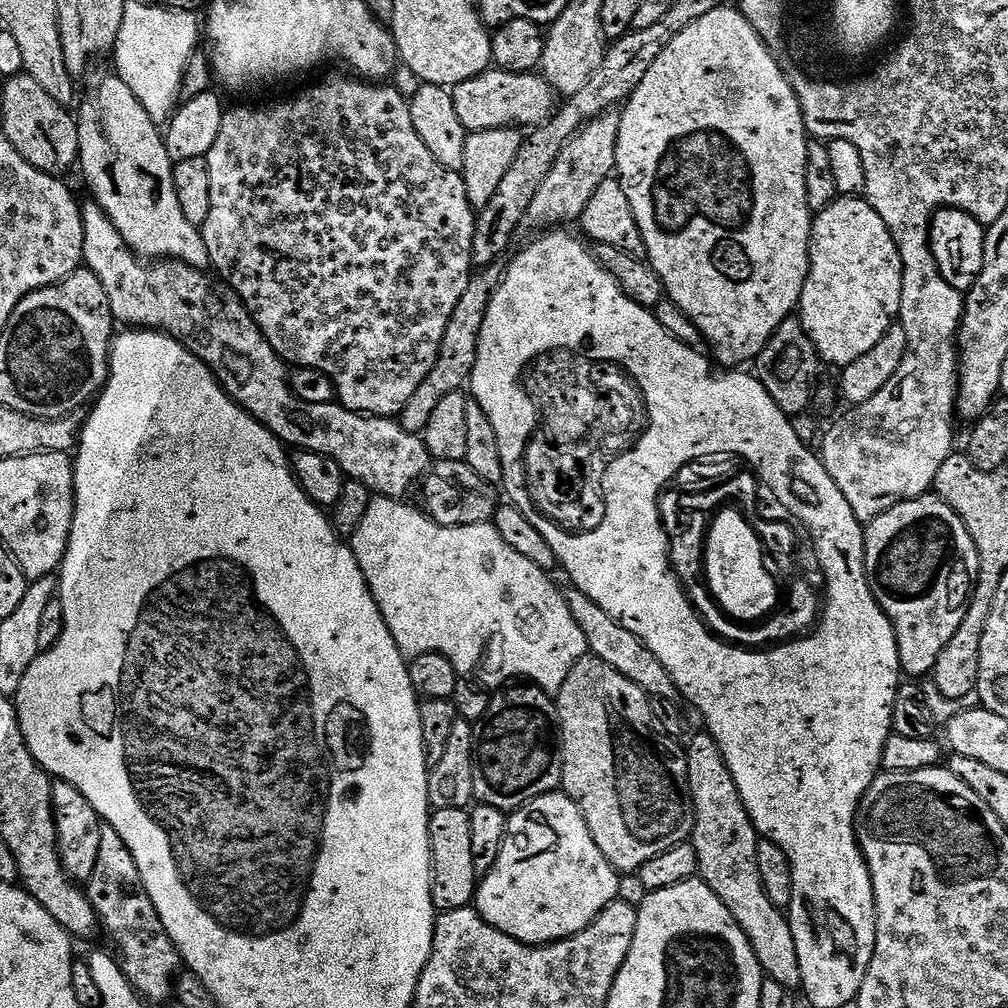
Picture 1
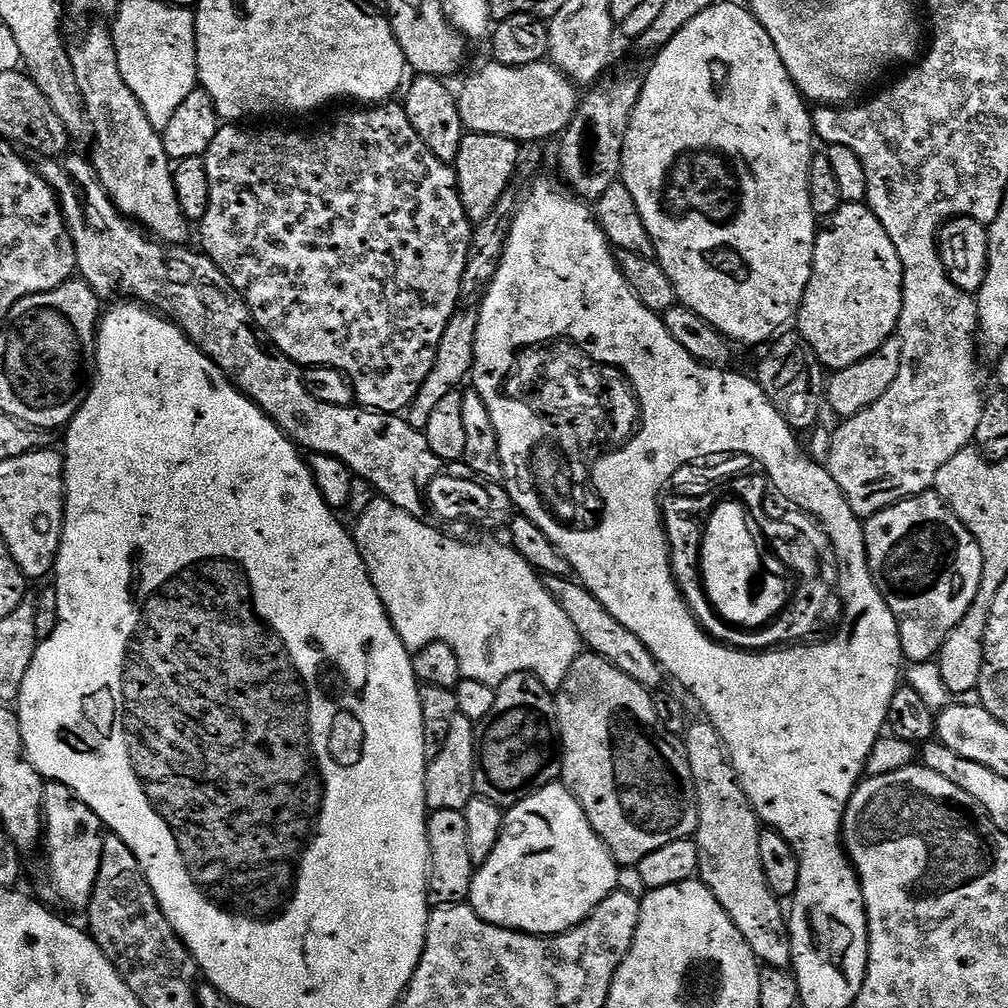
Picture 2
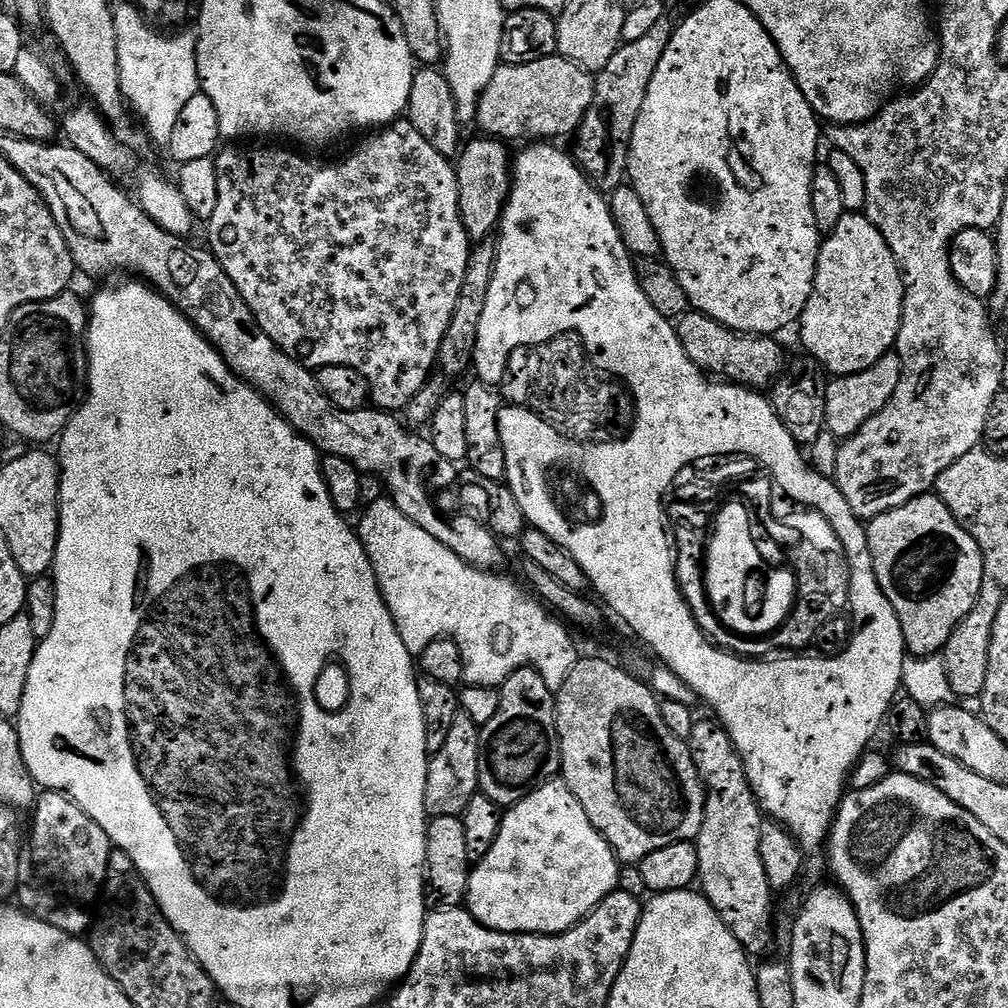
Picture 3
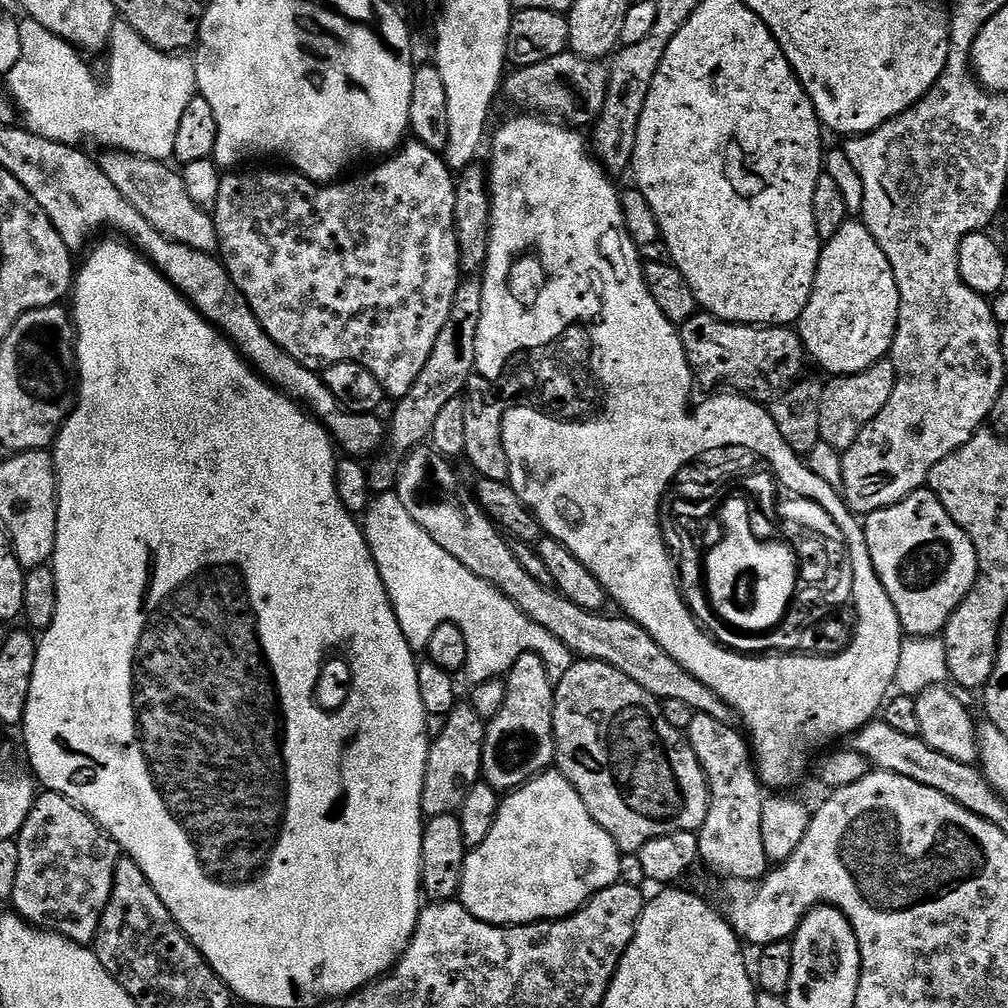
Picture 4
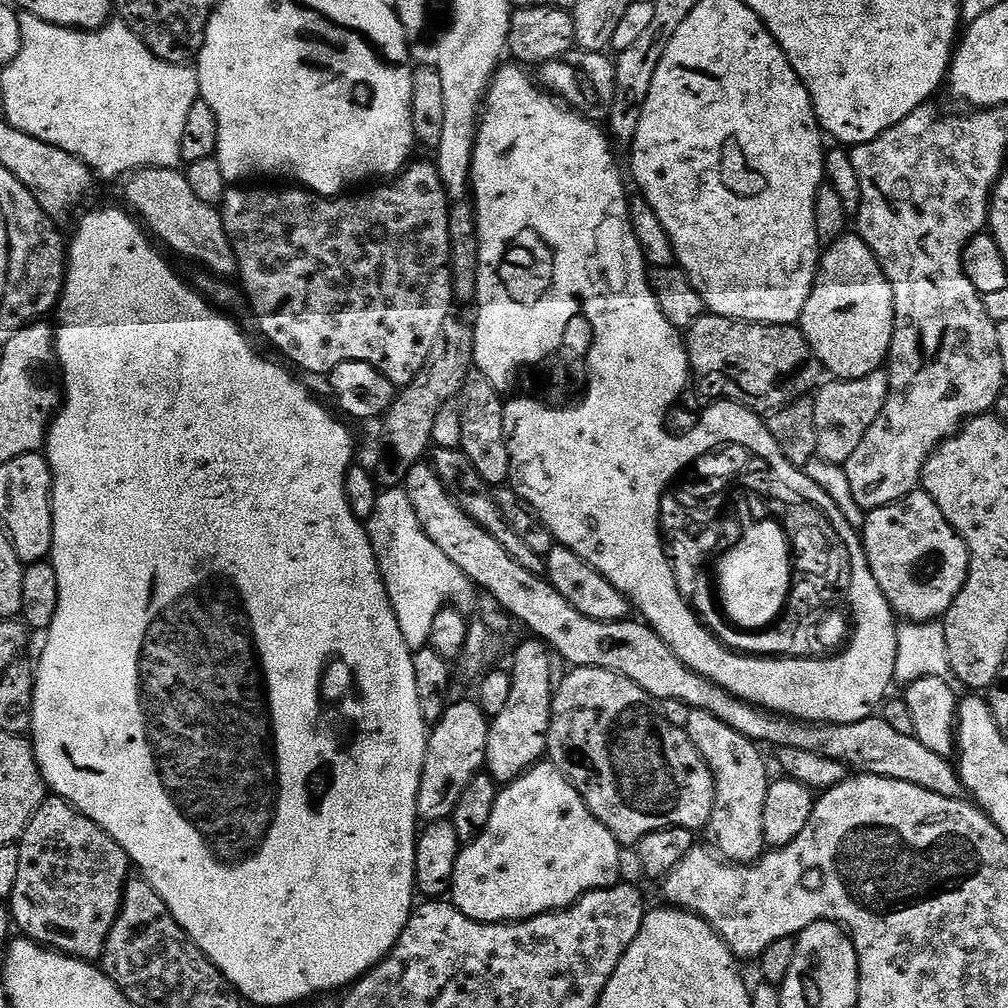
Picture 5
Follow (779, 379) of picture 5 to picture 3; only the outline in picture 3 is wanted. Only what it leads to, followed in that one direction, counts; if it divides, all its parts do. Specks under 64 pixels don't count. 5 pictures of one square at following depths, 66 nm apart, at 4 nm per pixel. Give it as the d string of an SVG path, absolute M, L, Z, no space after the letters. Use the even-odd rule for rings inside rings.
M695 310L685 312L675 321L674 327L678 342L682 342L682 350L686 350L690 362L694 362L701 372L713 377L723 378L753 390L764 390L779 377L785 367L784 352L776 341L779 339L772 336L753 336L736 332L724 324L719 324L704 312Z

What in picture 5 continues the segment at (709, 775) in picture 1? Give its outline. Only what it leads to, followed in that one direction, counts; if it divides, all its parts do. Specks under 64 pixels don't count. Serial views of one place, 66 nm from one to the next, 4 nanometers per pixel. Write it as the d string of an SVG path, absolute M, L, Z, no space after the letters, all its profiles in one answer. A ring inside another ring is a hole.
M692 709L686 731L698 754L708 763L716 787L712 817L708 819L706 829L706 835L712 839L711 847L728 862L750 864L759 860L766 851L762 810L766 806L766 790L770 783L768 768L760 753L763 751L753 740L714 718L714 714L706 714L706 710Z

